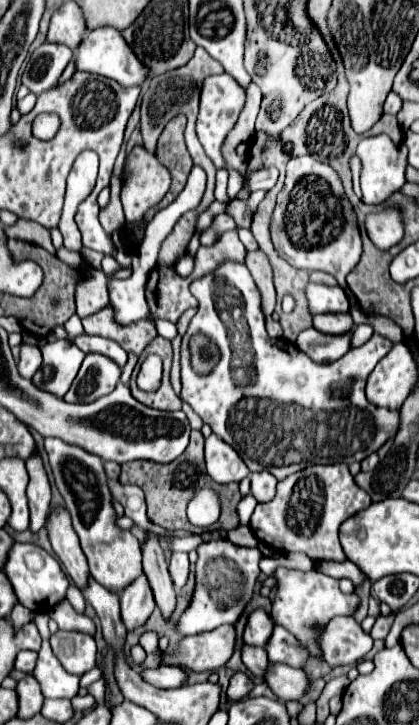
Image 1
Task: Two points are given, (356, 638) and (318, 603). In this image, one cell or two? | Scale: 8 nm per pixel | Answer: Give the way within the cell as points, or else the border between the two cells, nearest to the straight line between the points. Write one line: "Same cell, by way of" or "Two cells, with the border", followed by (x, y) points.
Two cells, with the border (322, 656), (318, 636), (321, 634), (322, 628), (328, 623), (328, 620), (338, 616), (353, 616)

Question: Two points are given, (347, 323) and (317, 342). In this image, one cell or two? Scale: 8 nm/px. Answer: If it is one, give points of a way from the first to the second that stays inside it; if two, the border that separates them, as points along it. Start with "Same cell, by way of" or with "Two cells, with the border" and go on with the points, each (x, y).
Two cells, with the border (313, 326), (317, 331), (325, 333), (325, 335), (339, 336), (352, 333)

